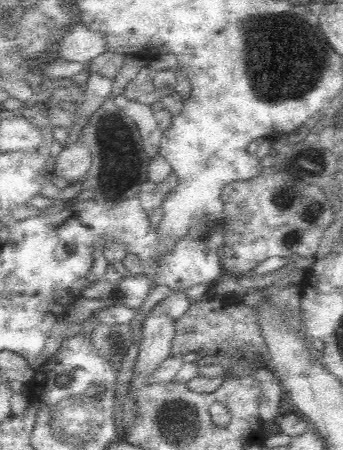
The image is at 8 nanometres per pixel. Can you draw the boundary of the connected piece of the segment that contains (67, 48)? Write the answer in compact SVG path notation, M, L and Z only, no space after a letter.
M73 23L68 33L60 38L58 56L64 61L80 62L87 66L106 51L106 41L102 35L82 24Z

